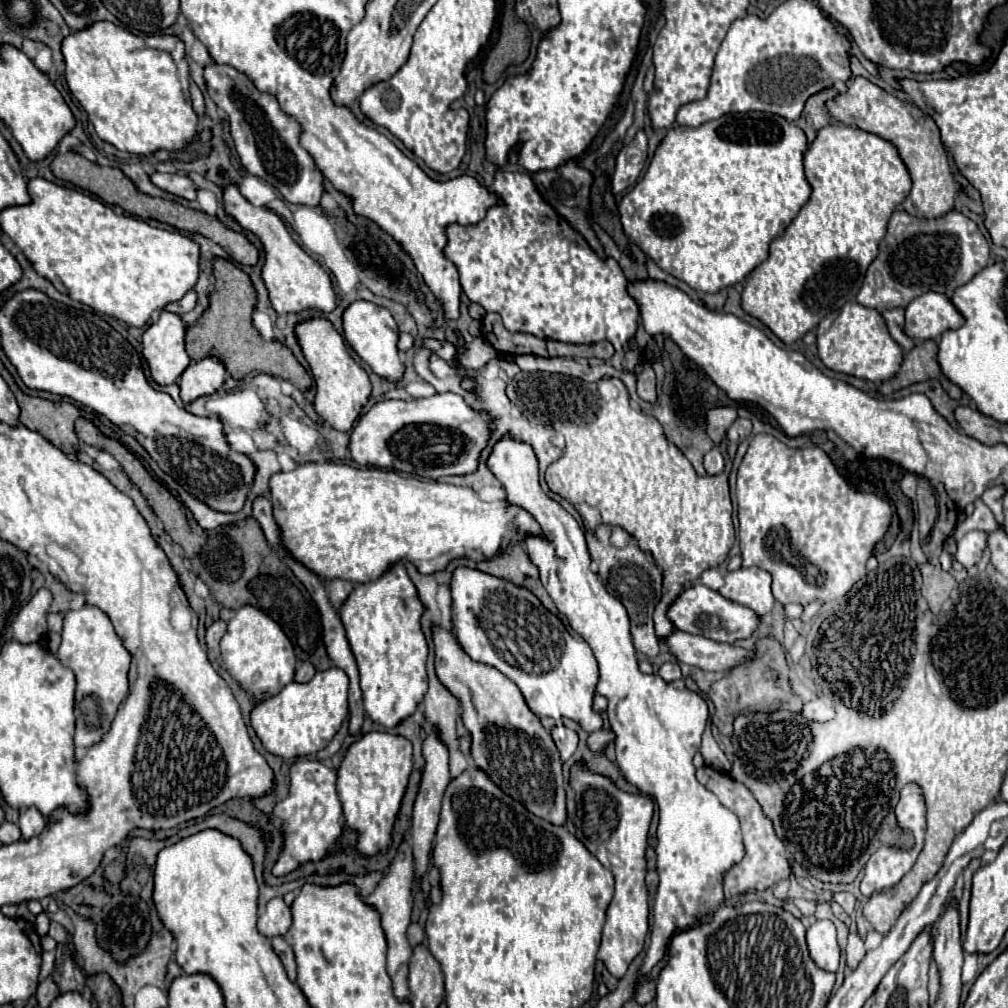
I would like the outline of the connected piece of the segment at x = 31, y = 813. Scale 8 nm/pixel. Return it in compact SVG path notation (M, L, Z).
M24 809L24 813L20 813L18 827L20 827L22 839L28 841L28 839L36 837L38 833L42 833L42 829L46 827L46 819L36 809Z

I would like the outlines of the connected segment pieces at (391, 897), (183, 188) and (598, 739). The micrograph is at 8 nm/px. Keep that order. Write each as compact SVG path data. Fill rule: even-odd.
M404 839L390 869L384 873L384 879L380 881L376 891L364 899L366 905L374 907L380 913L380 923L388 941L388 975L392 979L394 997L398 1001L410 1001L408 963L412 957L412 947L406 939L406 929L410 925L410 911L412 911L412 885L414 885L414 857L412 857L410 843Z
M152 173L150 175L150 181L160 187L162 191L168 191L172 195L178 195L178 197L184 197L188 201L196 199L196 185L184 177L184 175L178 175L178 173Z
M598 729L588 735L588 747L594 753L606 753L606 747L610 741L614 741L614 733L606 731L606 729Z

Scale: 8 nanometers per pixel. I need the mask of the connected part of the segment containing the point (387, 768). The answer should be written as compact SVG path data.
M378 731L362 735L358 741L354 741L350 745L348 753L344 755L344 759L342 759L340 767L338 767L338 797L340 797L340 803L344 807L346 825L352 831L356 831L356 835L358 835L356 849L364 857L374 857L374 855L386 853L390 849L394 821L396 821L396 815L400 811L402 797L406 793L410 773L412 773L412 745L410 745L408 739L404 739L400 735L378 733Z

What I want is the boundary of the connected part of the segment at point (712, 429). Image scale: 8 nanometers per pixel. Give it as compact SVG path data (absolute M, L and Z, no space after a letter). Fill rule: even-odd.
M720 407L720 409L708 411L708 415L706 415L708 435L710 435L710 439L712 439L716 445L726 437L726 431L728 431L728 427L736 421L736 417L738 417L736 409L730 409L730 407Z

